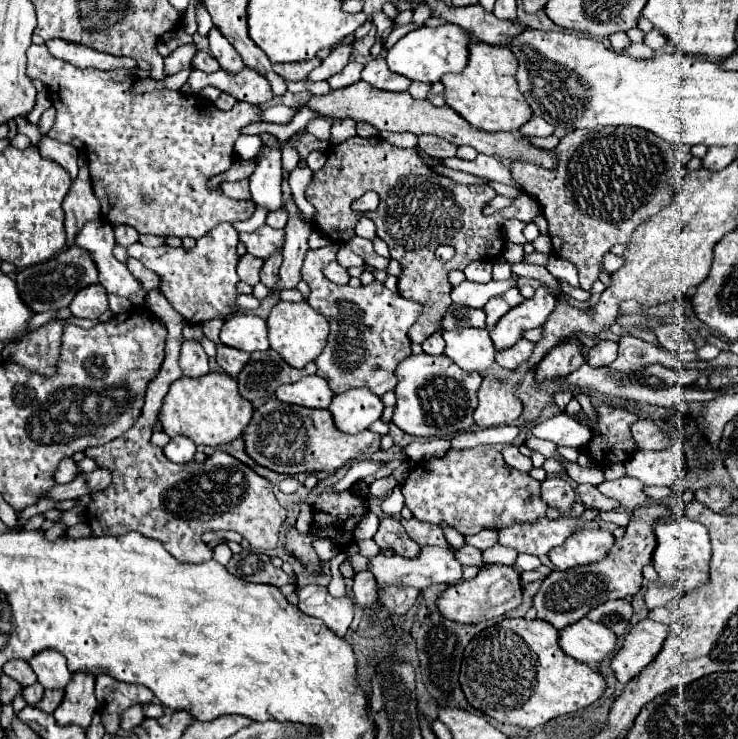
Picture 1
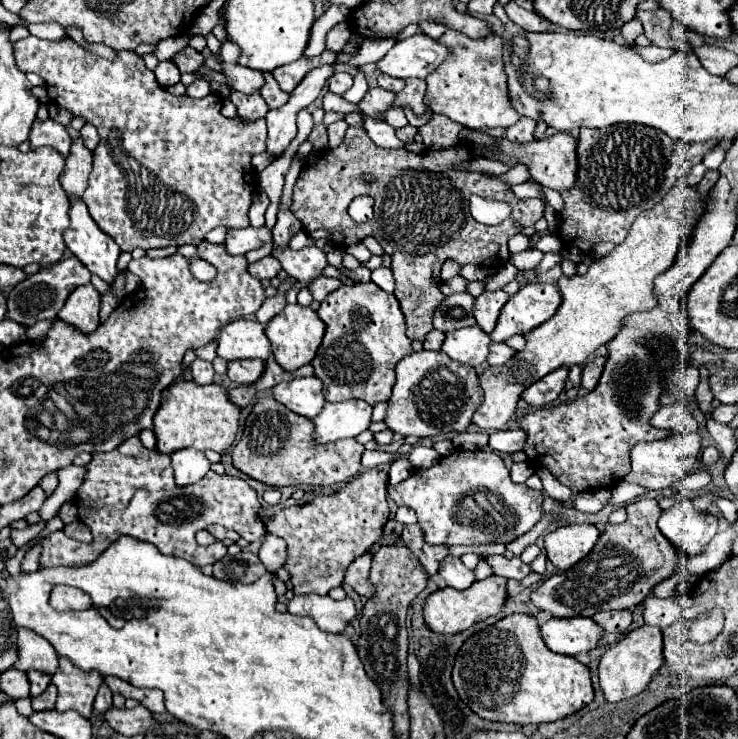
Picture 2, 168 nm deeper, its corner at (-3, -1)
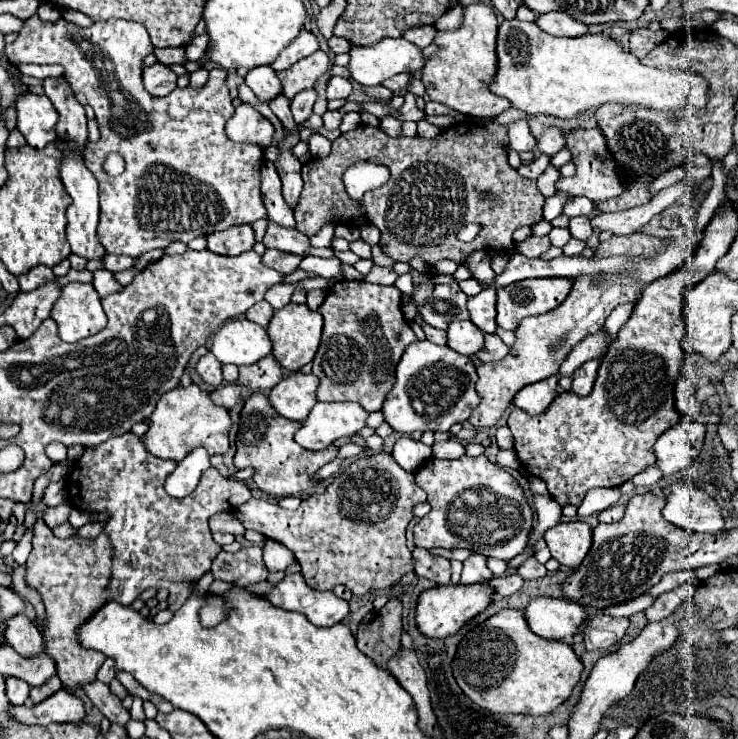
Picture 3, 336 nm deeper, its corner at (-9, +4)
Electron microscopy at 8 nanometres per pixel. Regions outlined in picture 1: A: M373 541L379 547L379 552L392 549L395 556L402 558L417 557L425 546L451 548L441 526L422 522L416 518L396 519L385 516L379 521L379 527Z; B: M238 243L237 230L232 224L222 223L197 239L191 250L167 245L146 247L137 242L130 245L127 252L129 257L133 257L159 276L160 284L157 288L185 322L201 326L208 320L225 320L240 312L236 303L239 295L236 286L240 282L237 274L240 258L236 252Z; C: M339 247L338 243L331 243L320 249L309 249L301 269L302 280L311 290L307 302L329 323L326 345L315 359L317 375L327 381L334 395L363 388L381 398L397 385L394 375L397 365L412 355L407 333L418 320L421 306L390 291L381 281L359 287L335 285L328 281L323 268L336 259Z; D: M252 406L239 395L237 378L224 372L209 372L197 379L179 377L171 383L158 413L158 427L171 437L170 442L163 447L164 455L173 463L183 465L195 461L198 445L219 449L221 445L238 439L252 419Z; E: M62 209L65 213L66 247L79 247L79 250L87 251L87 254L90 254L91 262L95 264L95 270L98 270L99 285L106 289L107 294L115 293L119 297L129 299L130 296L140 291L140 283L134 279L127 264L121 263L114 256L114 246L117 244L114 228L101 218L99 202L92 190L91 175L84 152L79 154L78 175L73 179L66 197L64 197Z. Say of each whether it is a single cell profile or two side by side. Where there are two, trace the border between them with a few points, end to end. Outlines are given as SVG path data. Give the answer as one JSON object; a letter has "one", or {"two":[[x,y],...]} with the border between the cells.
{"A":{"two":[[400,521],[399,523],[405,532],[422,548]]},"B":"one","C":"one","D":{"two":[[171,438],[176,435],[182,435],[190,438],[197,445]]},"E":{"two":[[100,218],[89,219],[81,227],[74,236],[74,245]]}}

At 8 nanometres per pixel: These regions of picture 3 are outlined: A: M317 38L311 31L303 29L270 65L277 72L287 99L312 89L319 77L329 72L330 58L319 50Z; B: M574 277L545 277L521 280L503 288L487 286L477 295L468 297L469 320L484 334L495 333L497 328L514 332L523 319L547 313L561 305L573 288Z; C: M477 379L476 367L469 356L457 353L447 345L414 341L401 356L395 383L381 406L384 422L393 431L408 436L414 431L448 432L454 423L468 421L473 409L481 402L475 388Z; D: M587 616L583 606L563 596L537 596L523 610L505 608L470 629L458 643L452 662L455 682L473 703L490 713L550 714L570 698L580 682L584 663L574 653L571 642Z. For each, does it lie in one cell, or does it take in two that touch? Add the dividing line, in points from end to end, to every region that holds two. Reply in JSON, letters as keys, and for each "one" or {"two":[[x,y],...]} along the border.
{"A":{"two":[[318,50],[297,60],[277,73]]},"B":{"two":[[497,289],[495,291],[495,322],[498,327]]},"C":"one","D":{"two":[[522,610],[526,625],[533,632],[545,638],[565,640],[570,643]]}}

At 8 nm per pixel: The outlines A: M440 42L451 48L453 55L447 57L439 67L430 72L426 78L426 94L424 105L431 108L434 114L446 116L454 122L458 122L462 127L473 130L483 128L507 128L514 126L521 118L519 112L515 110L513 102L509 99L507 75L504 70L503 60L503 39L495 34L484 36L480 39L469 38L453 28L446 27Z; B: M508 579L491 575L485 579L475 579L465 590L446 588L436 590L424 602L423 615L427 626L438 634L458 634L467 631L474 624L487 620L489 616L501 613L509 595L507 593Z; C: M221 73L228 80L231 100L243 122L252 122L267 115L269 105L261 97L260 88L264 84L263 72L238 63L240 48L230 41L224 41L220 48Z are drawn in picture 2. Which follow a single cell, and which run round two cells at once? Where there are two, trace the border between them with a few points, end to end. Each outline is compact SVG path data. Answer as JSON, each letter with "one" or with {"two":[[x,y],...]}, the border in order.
{"A":"one","B":"one","C":{"two":[[231,90],[237,89],[244,93],[250,93],[255,90],[259,91]]}}

